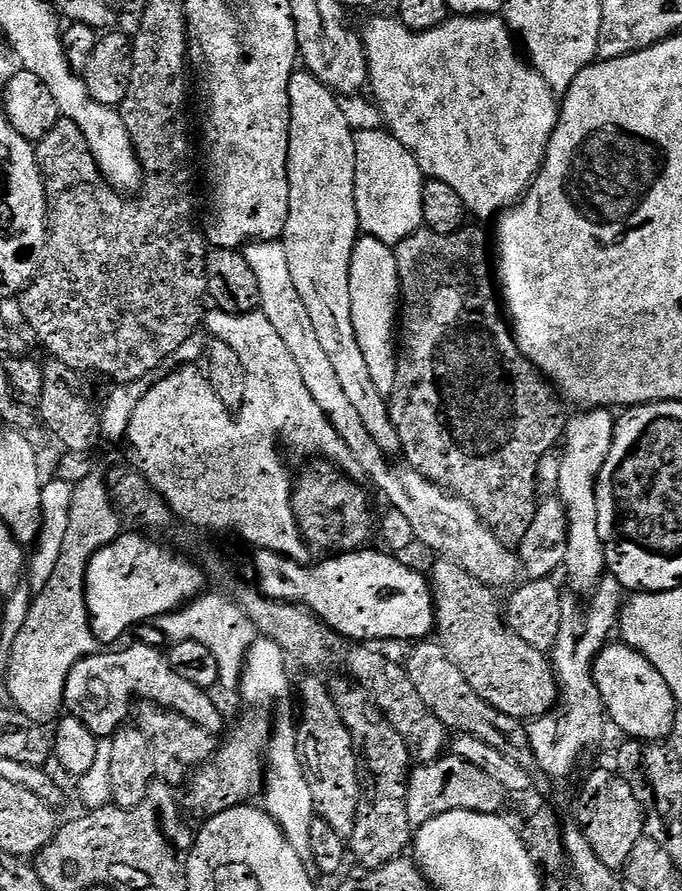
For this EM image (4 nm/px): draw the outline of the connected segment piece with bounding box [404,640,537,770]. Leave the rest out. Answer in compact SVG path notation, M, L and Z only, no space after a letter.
M434 640L417 643L404 667L412 685L430 712L453 733L474 736L498 750L521 768L531 769L537 763L535 749L530 743L527 727L512 715L504 714L481 698L462 677L462 672L446 652L443 644Z

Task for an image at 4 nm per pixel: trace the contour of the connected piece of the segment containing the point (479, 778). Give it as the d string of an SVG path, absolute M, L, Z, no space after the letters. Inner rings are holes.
M444 754L439 759L428 764L417 763L407 775L407 793L404 796L406 800L407 817L413 826L419 826L438 818L442 814L450 814L454 810L466 810L467 812L477 812L478 814L490 814L495 816L503 813L504 799L506 793L504 788L498 782L490 778L484 770L471 765L470 762L453 754Z

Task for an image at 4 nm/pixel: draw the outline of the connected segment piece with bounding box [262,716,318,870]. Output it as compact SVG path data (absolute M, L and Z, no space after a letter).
M280 716L270 728L270 735L266 745L266 767L264 769L264 796L263 811L268 813L269 819L273 820L282 830L286 842L294 846L294 854L302 858L302 862L309 869L315 869L316 858L311 848L311 824L317 817L314 799L310 794L310 785L303 772L300 762L299 750L296 746L297 721L288 716Z

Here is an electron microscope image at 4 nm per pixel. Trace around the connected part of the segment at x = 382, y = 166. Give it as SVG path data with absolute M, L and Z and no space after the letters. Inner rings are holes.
M387 131L356 132L355 210L360 229L395 246L424 224L423 188L426 177L417 160Z

